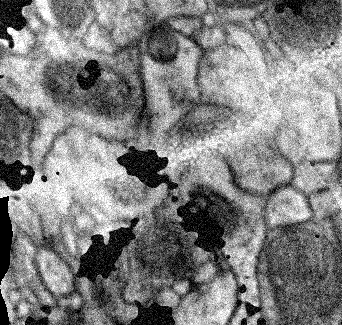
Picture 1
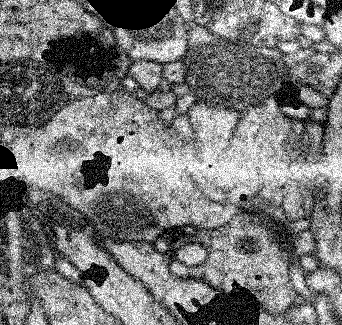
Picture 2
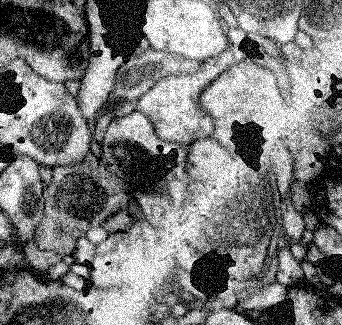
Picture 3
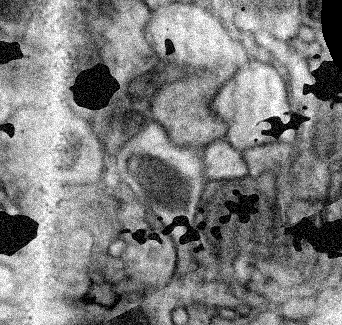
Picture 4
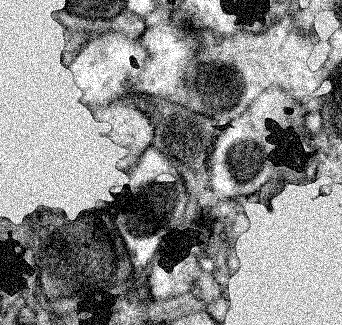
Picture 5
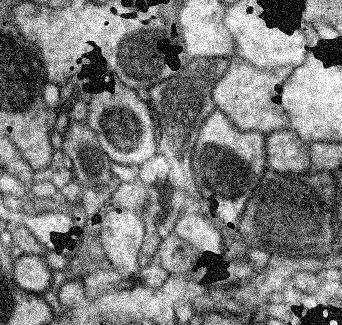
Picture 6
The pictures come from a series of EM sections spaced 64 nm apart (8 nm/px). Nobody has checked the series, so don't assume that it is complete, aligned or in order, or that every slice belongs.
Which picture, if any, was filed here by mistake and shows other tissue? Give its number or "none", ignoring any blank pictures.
2

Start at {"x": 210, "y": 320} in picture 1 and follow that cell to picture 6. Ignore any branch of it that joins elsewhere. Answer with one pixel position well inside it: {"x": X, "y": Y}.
{"x": 194, "y": 227}

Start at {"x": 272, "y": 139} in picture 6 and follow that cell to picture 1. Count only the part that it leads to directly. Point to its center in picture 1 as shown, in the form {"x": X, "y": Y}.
{"x": 285, "y": 207}

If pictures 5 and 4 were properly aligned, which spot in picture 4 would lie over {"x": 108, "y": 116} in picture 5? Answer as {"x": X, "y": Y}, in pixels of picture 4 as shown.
{"x": 195, "y": 86}

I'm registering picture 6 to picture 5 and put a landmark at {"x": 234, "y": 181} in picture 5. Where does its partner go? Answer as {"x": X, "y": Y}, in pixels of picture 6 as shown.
{"x": 133, "y": 149}

